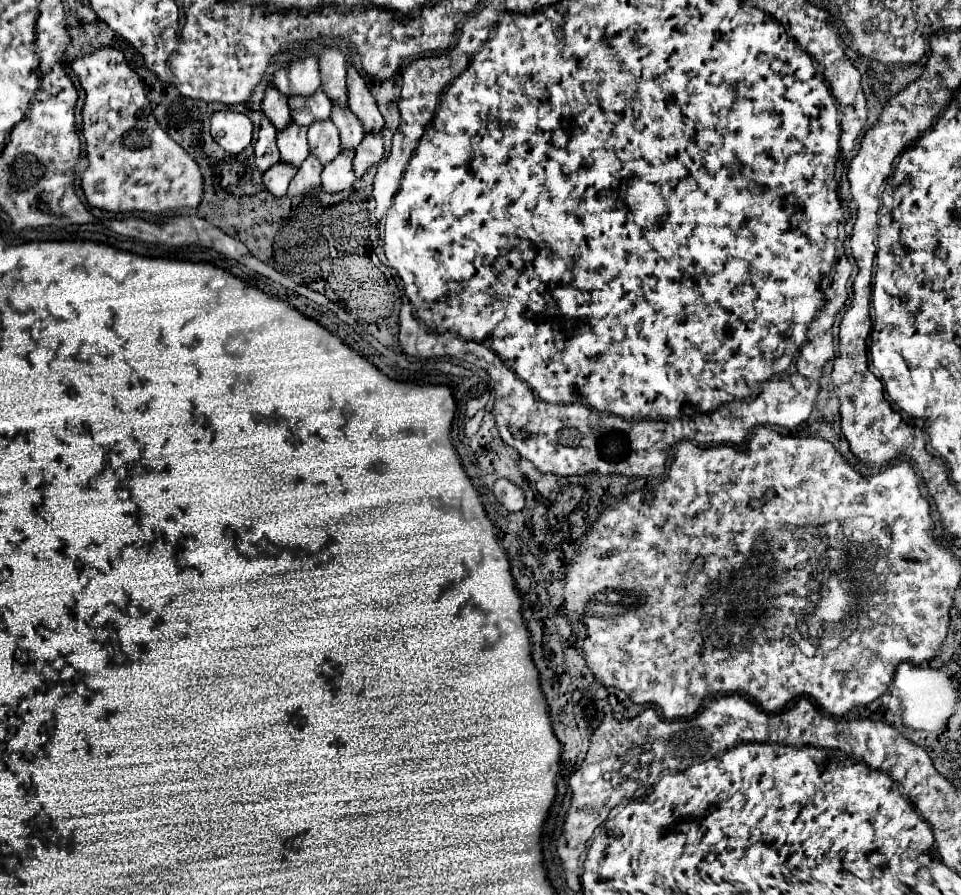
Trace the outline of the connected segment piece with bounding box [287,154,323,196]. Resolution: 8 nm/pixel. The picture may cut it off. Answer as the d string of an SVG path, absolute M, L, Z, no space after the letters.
M309 154L307 160L299 166L297 174L293 176L287 194L293 196L293 194L305 192L305 190L319 188L319 186L321 186L321 170L323 170L323 164L317 160L317 156Z

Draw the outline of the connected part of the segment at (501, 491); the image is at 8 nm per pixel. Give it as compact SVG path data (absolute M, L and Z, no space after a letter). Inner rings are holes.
M501 478L495 482L493 494L509 512L523 510L523 506L525 506L525 492L507 478Z

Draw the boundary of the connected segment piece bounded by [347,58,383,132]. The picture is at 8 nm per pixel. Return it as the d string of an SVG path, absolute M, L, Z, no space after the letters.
M349 58L349 70L347 70L347 98L349 108L359 116L359 120L365 126L365 132L379 132L383 128L383 116L377 108L375 98L369 92L369 84L359 74L359 70L353 66Z

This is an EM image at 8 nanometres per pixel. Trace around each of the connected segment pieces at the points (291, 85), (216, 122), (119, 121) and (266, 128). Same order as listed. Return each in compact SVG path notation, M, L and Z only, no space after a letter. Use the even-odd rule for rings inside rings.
M313 54L303 58L293 58L287 68L279 68L273 74L273 82L285 96L313 94L321 86L317 58Z
M215 112L211 116L211 136L227 152L243 152L253 136L251 120L241 112Z
M101 48L71 62L71 70L77 74L83 90L83 136L87 140L87 160L89 166L81 174L81 186L91 206L109 212L149 212L159 214L175 208L195 208L203 198L203 176L197 162L157 124L149 100L145 96L141 78L133 72L117 48Z
M261 118L261 130L259 130L259 140L255 144L255 164L259 166L261 172L269 170L273 164L277 164L279 158L279 150L275 144L275 126L273 122L269 122L269 118Z

